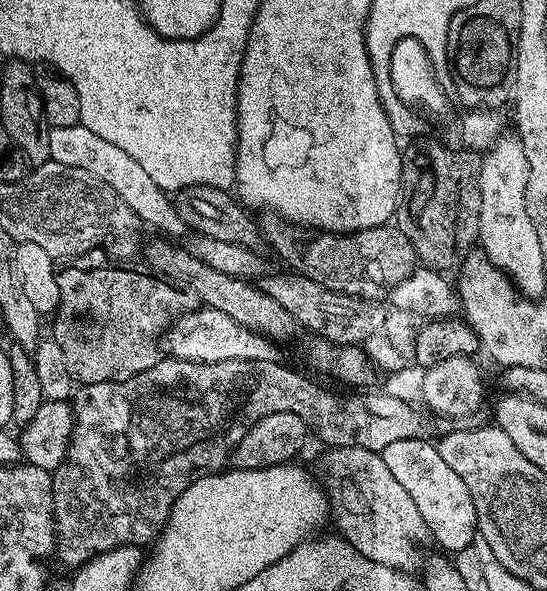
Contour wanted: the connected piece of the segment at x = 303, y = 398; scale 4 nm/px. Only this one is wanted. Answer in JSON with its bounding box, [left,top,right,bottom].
[51,356,473,568]

